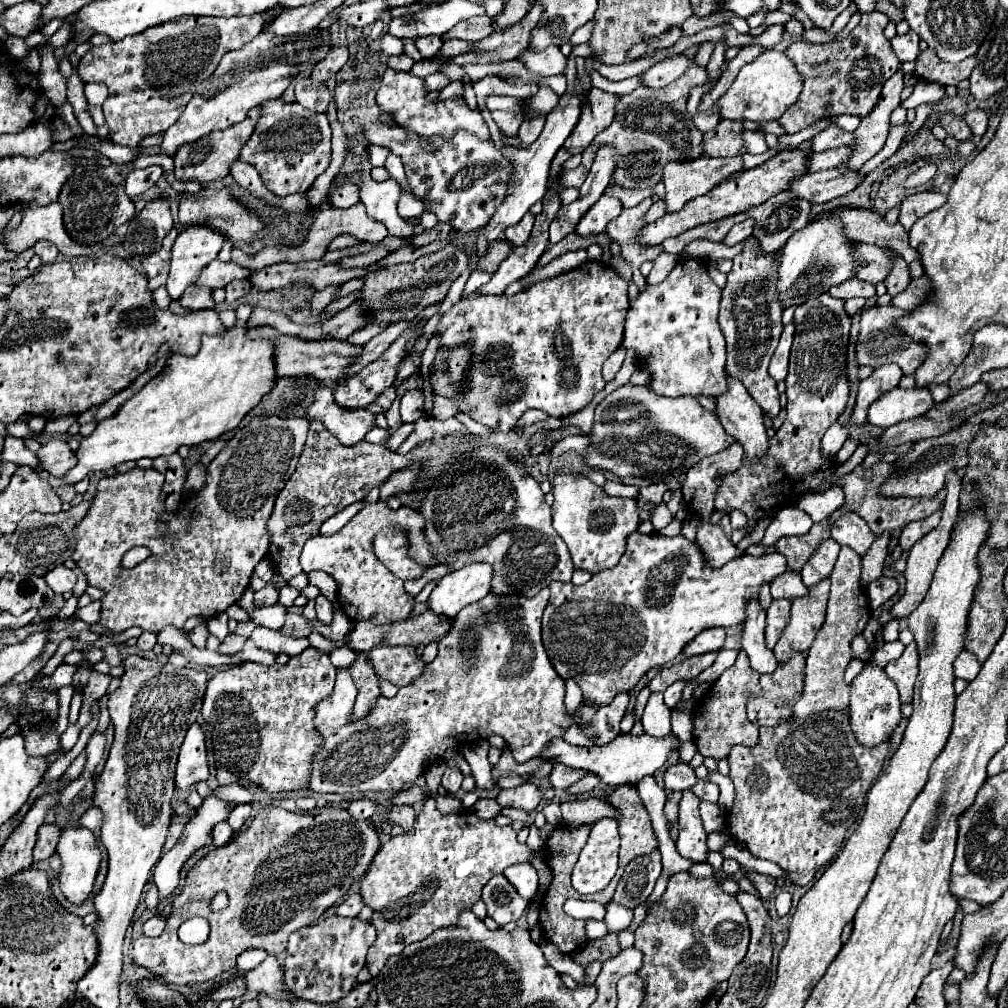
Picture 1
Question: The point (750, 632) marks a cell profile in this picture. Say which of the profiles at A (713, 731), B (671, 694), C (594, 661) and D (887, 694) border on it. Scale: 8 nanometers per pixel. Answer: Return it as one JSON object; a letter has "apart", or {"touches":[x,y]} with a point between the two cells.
{"A":{"touches":[749,662]},"B":"apart","C":{"touches":[747,610]},"D":"apart"}

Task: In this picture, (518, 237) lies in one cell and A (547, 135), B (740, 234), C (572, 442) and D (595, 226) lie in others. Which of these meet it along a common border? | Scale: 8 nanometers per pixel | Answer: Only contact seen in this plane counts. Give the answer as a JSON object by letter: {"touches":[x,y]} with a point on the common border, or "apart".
{"A":{"touches":[515,223]},"B":"apart","C":"apart","D":"apart"}

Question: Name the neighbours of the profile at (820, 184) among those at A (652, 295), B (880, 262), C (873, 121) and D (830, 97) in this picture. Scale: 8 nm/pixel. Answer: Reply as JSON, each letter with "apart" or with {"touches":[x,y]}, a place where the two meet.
{"A":"apart","B":"apart","C":{"touches":[847,168]},"D":"apart"}

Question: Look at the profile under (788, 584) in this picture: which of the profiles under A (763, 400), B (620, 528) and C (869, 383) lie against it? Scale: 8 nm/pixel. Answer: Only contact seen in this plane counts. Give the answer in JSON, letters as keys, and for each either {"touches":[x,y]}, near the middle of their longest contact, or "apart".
{"A":"apart","B":"apart","C":"apart"}

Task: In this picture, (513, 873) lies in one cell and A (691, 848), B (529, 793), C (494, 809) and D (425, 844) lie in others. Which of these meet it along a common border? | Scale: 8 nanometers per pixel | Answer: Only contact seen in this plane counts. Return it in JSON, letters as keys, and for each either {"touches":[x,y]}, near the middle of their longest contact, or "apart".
{"A":"apart","B":"apart","C":"apart","D":{"touches":[515,863]}}

